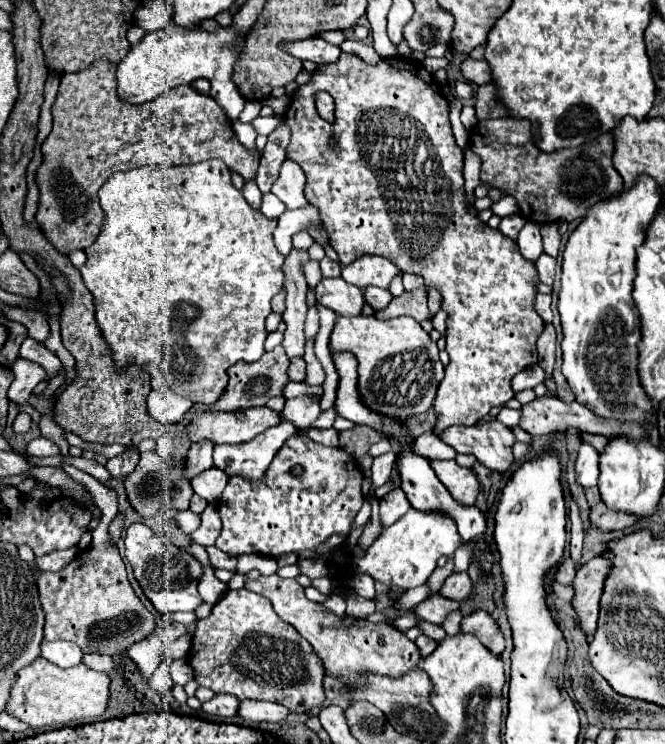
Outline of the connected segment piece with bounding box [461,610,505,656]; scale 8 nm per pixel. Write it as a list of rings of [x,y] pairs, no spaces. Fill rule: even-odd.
[[[477,610],[469,616],[465,616],[461,620],[461,632],[467,632],[467,634],[473,634],[475,638],[479,638],[479,642],[495,656],[499,656],[505,648],[505,640],[503,640],[503,634],[501,634],[497,622],[485,610]]]

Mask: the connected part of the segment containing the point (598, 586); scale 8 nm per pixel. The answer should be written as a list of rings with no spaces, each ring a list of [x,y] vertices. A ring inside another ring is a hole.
[[[595,556],[593,560],[577,568],[575,580],[571,584],[575,590],[571,606],[575,608],[579,626],[585,632],[589,642],[597,628],[599,598],[601,598],[603,582],[605,582],[605,576],[609,574],[609,568],[611,568],[611,560],[607,556]]]

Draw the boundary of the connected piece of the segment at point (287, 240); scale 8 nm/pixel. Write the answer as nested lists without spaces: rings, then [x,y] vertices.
[[[305,206],[299,210],[285,210],[277,222],[275,228],[275,246],[279,250],[279,254],[287,256],[287,252],[291,252],[293,234],[305,230],[305,226],[317,226],[321,224],[319,218],[319,210],[315,210],[315,206]]]

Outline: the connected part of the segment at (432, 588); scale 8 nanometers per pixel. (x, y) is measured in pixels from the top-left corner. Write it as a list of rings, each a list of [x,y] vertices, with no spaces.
[[[449,560],[443,568],[437,568],[437,570],[431,574],[431,578],[427,580],[427,586],[429,586],[429,596],[435,596],[435,594],[441,590],[441,586],[443,586],[445,578],[447,578],[451,572],[453,572],[453,560]]]

